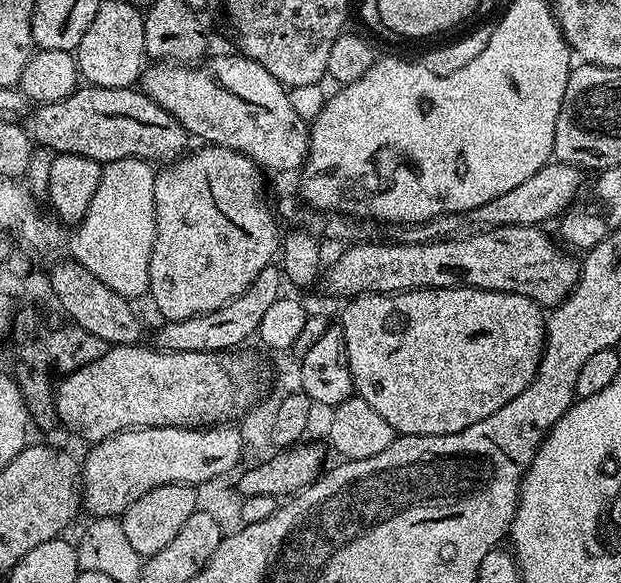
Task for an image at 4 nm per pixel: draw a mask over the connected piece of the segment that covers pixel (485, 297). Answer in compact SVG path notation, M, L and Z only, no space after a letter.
M427 287L416 291L398 291L395 295L358 295L344 304L345 312L339 319L339 325L347 341L347 357L356 394L386 419L398 436L402 435L450 435L459 433L483 417L491 417L495 409L507 405L535 377L541 354L545 348L545 320L543 309L535 301L519 293L506 291L485 291L482 287Z

